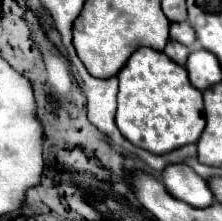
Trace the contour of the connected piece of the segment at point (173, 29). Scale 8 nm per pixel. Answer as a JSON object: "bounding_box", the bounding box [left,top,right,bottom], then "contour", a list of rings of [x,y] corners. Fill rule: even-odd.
{"bounding_box":[170,22,196,46],"contour":[[[174,22],[174,24],[170,24],[170,38],[178,40],[184,46],[194,46],[196,34],[188,22]]]}

